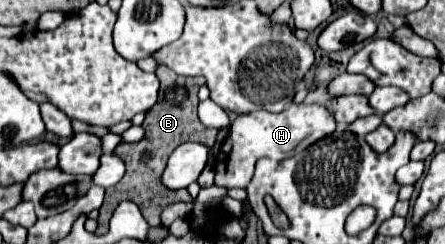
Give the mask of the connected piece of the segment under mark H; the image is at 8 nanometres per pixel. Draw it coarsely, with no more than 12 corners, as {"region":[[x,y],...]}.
{"region":[[325,104],[239,114],[215,184],[247,188],[255,162],[285,160],[333,132]]}

